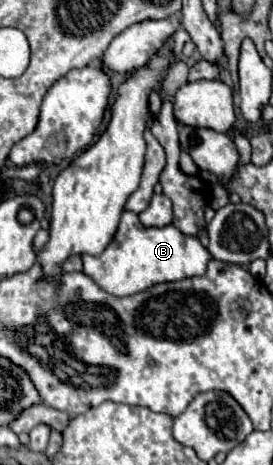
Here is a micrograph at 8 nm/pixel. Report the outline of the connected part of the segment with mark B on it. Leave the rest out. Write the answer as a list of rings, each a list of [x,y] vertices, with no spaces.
[[[132,211],[122,213],[116,235],[100,255],[82,255],[84,273],[106,293],[118,297],[146,291],[158,283],[202,275],[208,261],[210,253],[196,237],[184,237],[174,225],[144,227]]]

